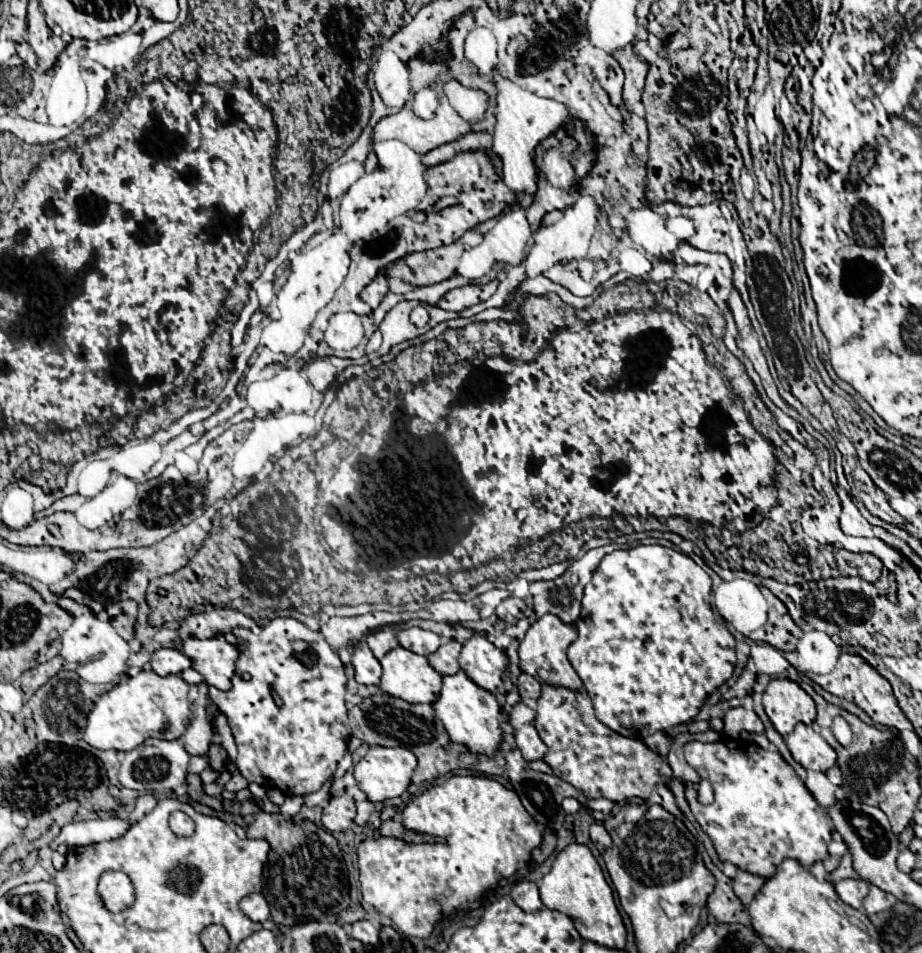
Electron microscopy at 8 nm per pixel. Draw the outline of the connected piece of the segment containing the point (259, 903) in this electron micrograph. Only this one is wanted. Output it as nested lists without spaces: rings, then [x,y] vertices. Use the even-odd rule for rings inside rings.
[[[250,894],[240,900],[240,910],[254,922],[266,922],[270,918],[268,902],[262,894]]]

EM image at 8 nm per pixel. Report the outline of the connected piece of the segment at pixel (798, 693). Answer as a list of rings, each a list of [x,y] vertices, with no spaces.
[[[788,678],[770,680],[768,688],[764,690],[762,704],[774,728],[782,736],[790,734],[796,722],[812,724],[816,718],[814,700],[796,682]]]

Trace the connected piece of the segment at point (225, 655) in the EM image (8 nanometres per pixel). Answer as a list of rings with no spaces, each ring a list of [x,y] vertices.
[[[214,636],[214,638],[206,638],[206,640],[186,638],[182,644],[182,654],[190,658],[192,668],[204,676],[206,684],[216,686],[218,690],[230,690],[232,688],[230,678],[232,678],[234,668],[236,668],[236,646],[234,644],[228,644],[222,636]]]

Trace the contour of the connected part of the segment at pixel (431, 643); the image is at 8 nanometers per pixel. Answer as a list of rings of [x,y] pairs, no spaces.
[[[416,626],[396,632],[396,638],[398,638],[400,646],[404,646],[416,654],[422,654],[422,656],[432,654],[432,650],[438,650],[438,646],[442,644],[442,638],[438,634],[416,628]]]

